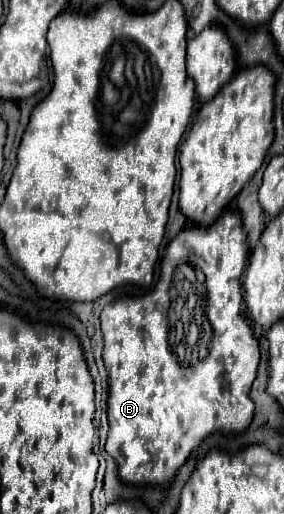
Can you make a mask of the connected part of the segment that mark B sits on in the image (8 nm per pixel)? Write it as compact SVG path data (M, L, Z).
M226 210L212 226L192 226L182 230L166 248L166 254L160 264L160 280L156 282L154 290L140 298L118 298L116 302L108 304L100 314L100 330L104 338L104 364L108 370L110 392L108 392L108 422L110 432L106 440L106 452L116 460L118 474L126 484L146 484L146 486L160 486L172 482L176 470L186 462L190 452L212 432L242 432L252 422L254 404L250 400L250 388L256 380L258 364L260 364L260 346L258 340L242 312L242 286L240 278L248 262L248 242L246 232L242 226L240 212Z

